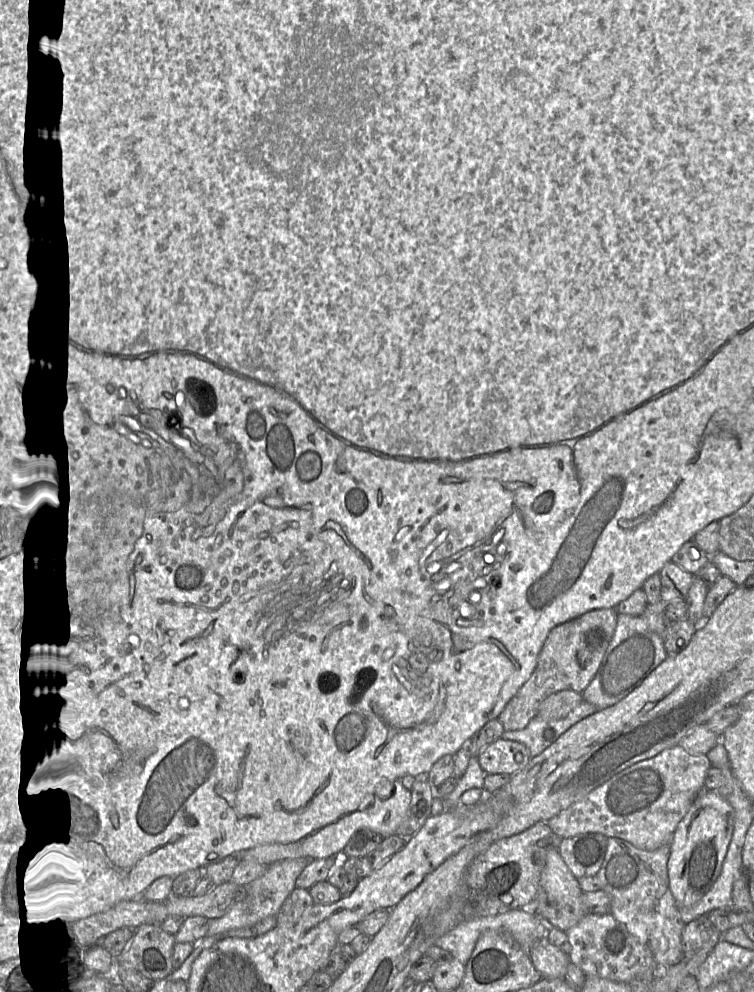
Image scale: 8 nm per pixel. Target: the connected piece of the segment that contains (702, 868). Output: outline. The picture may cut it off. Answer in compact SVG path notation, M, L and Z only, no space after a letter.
M703 788L670 840L669 887L678 908L698 903L719 877L731 841L735 811L718 792Z

